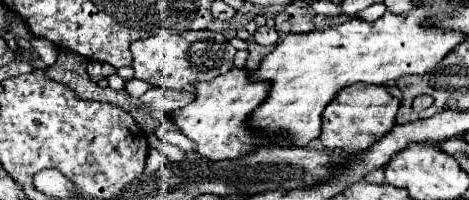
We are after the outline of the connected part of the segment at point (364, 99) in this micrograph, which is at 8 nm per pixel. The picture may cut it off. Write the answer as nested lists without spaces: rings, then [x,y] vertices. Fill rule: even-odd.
[[[358,82],[348,88],[342,88],[338,96],[322,112],[320,140],[326,148],[332,148],[332,150],[334,148],[340,148],[346,152],[364,150],[390,132],[390,128],[396,124],[398,108],[400,108],[400,100],[394,98],[386,86]]]

